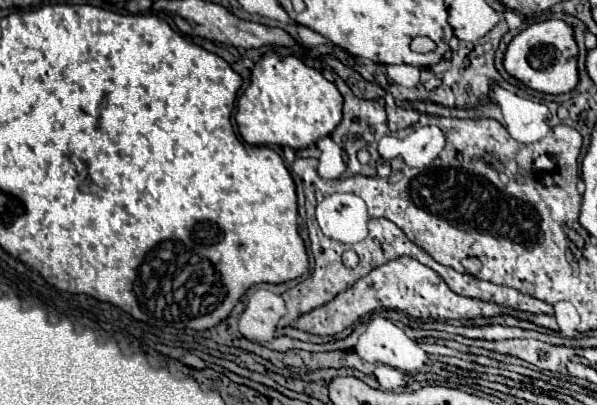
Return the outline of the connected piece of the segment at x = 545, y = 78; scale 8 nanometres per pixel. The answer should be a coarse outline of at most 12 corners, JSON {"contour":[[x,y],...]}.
{"contour":[[561,19],[529,25],[503,67],[539,93],[575,89],[577,43]]}

